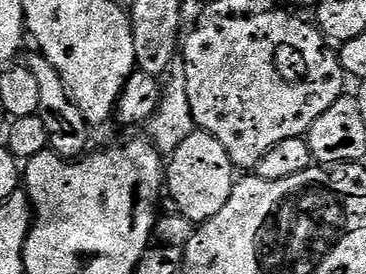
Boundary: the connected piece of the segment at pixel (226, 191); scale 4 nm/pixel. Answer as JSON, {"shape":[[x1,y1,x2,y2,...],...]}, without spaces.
{"shape":[[202,131,191,133,183,140,175,152,170,154,165,169,165,189,169,201,171,197,177,213,194,223,213,219,213,215,217,215,217,211,229,203,236,180,237,170,225,147,221,147,213,135]]}

